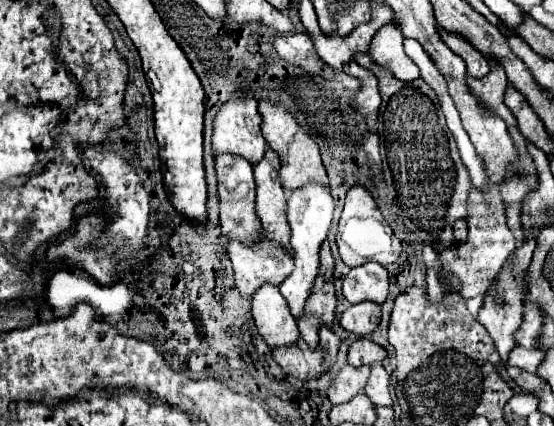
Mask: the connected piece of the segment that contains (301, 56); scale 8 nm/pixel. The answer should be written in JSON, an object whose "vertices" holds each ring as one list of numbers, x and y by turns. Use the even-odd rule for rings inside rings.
{"vertices":[[292,33,288,37,274,37,272,47,276,49,276,53,290,65,302,67,308,73,326,77,326,79,336,79,342,81,350,91,356,91,356,87,360,87,358,79,348,77,344,71,334,71,332,67,328,67,314,51,312,41,306,33]]}

